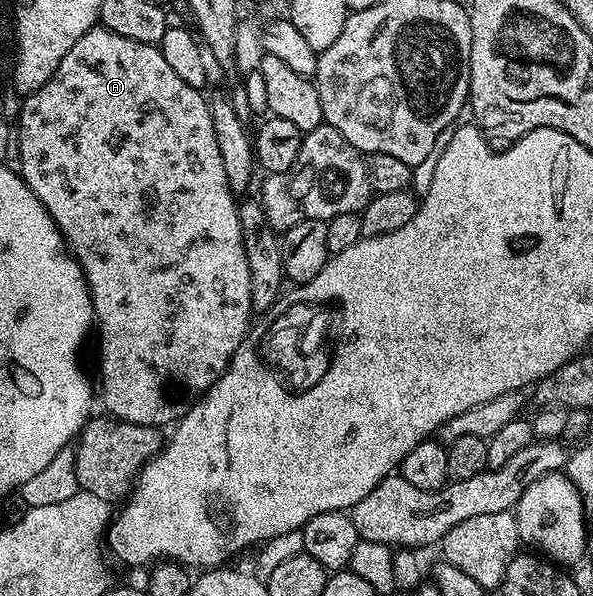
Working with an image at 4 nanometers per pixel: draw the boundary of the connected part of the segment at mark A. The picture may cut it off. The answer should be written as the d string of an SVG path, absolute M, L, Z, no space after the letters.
M102 24L95 25L93 30L76 40L64 60L60 60L60 64L46 78L47 82L43 81L38 90L21 103L23 106L18 114L19 130L16 130L17 165L28 188L44 204L58 226L58 231L65 238L67 247L86 273L90 299L94 302L98 350L102 353L102 359L98 362L98 374L102 377L102 383L97 383L96 386L100 406L106 409L103 411L109 417L117 421L163 428L162 426L169 427L177 423L192 400L211 390L216 380L230 367L230 357L236 352L236 348L242 346L252 326L252 276L248 268L246 240L238 215L238 202L224 176L224 162L220 160L220 147L216 145L210 102L205 98L207 95L184 84L184 80L180 80L180 76L172 72L172 67L168 65L168 60L164 60L157 45L122 34L105 30Z

